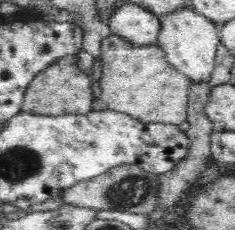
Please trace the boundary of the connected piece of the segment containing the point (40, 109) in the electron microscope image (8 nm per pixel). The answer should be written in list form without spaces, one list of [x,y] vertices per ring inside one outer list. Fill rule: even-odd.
[[[77,54],[60,57],[31,81],[24,93],[22,111],[40,116],[58,116],[65,114],[86,114],[92,109],[93,78],[77,65]]]

